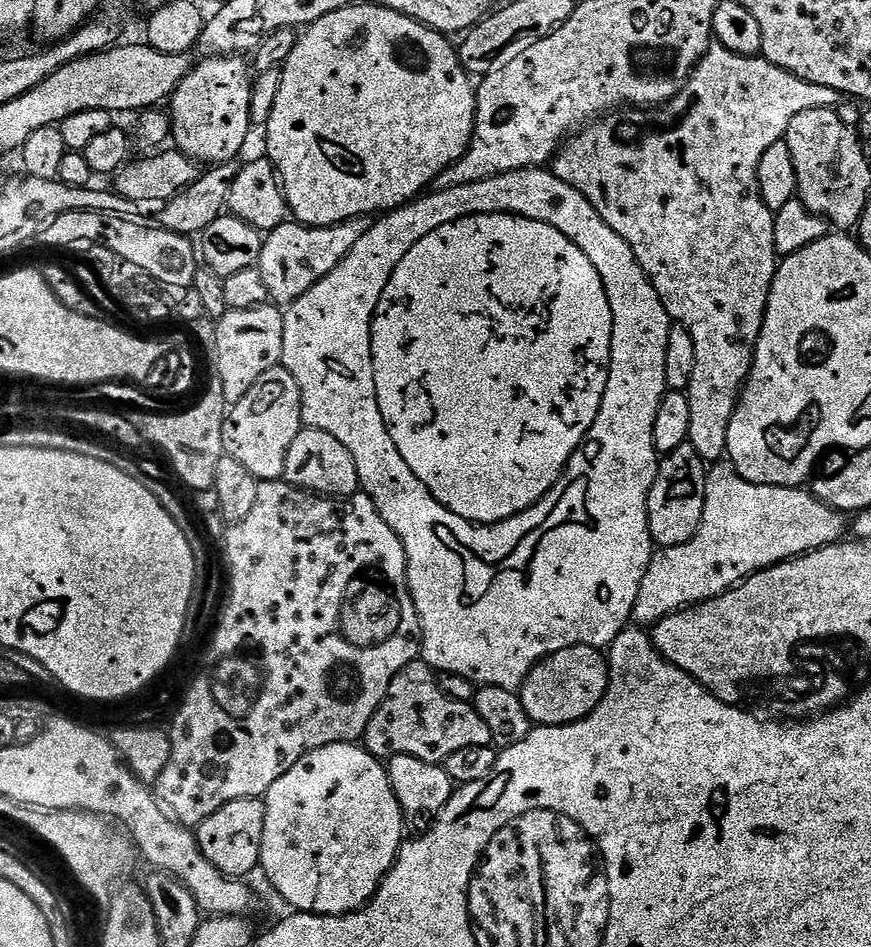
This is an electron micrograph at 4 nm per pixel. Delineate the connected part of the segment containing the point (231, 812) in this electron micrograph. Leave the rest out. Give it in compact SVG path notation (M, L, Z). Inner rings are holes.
M263 799L239 800L222 806L206 822L195 829L196 840L200 844L202 854L220 871L224 878L248 878L257 871L262 850L262 830L266 822L266 810Z

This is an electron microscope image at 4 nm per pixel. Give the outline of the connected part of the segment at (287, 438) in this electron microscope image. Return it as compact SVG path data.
M283 366L266 370L266 374L250 386L250 394L227 409L222 426L224 455L242 462L242 466L246 466L258 481L281 479L286 470L286 453L290 451L294 438L298 438L304 423L303 409L294 374Z

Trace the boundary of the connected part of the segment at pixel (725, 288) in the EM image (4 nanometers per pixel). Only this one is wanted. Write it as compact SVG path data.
M713 43L708 53L701 58L692 75L689 76L687 85L679 96L671 101L672 121L659 128L651 124L640 110L632 110L625 120L619 120L619 115L612 114L607 118L601 118L575 133L571 138L560 145L559 152L551 161L550 170L562 182L574 186L581 194L602 214L602 218L634 250L634 258L642 266L642 270L652 279L654 290L658 290L658 298L662 298L662 306L666 306L669 316L683 328L688 328L694 338L694 378L690 378L688 387L688 401L690 402L690 434L688 443L698 450L698 454L706 462L720 462L725 459L728 447L726 446L726 434L730 430L730 418L734 414L737 402L740 401L740 389L743 388L752 369L752 355L756 353L756 343L760 337L760 331L764 325L764 315L768 309L768 295L772 289L772 280L776 276L778 257L774 246L774 213L762 202L762 194L758 190L758 162L762 162L762 154L774 146L774 142L785 139L788 134L790 122L798 118L806 110L818 110L819 108L839 109L842 97L838 90L830 90L830 86L818 86L814 82L806 82L778 66L774 66L769 60L759 55L743 56L737 52L731 52L725 44Z

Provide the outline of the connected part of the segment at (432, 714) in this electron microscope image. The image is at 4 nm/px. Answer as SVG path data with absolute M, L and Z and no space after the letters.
M423 659L410 662L390 682L382 706L370 718L362 737L363 747L381 762L394 756L422 758L422 762L443 765L450 754L466 750L470 746L492 744L490 726L482 722L472 704L463 704L442 690L437 673Z

